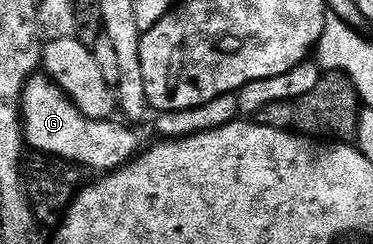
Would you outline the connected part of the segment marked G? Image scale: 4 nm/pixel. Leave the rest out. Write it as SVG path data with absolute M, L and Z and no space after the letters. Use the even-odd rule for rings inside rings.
M34 74L23 90L20 114L23 117L24 143L36 153L60 158L85 169L110 172L127 165L141 150L138 136L128 125L110 119L85 117L75 103L45 74Z

